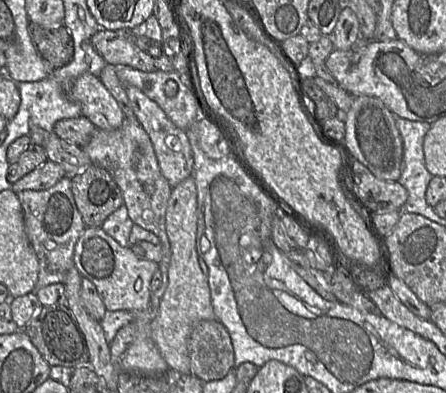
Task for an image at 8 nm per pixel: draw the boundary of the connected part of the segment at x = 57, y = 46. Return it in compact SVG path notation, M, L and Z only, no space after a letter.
M30 22L28 29L37 51L53 69L71 62L74 43L70 32L63 24L54 28L44 28Z

